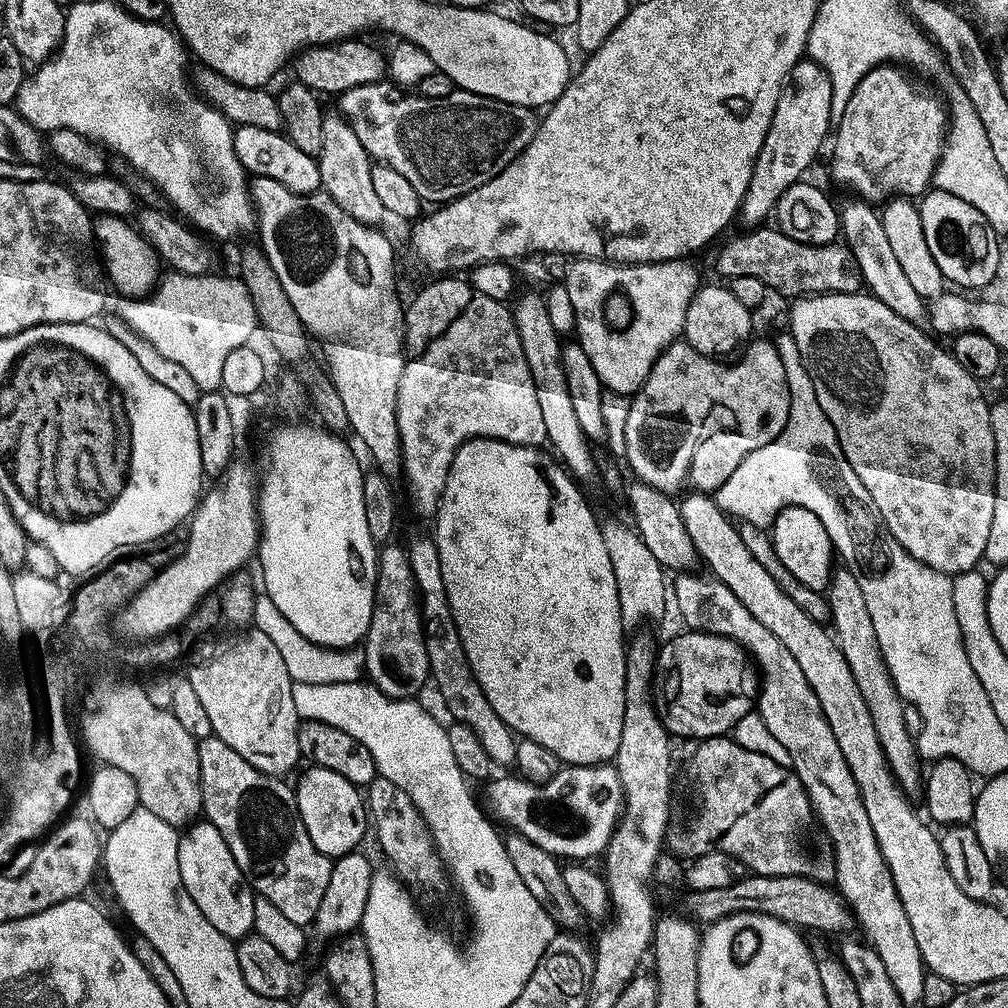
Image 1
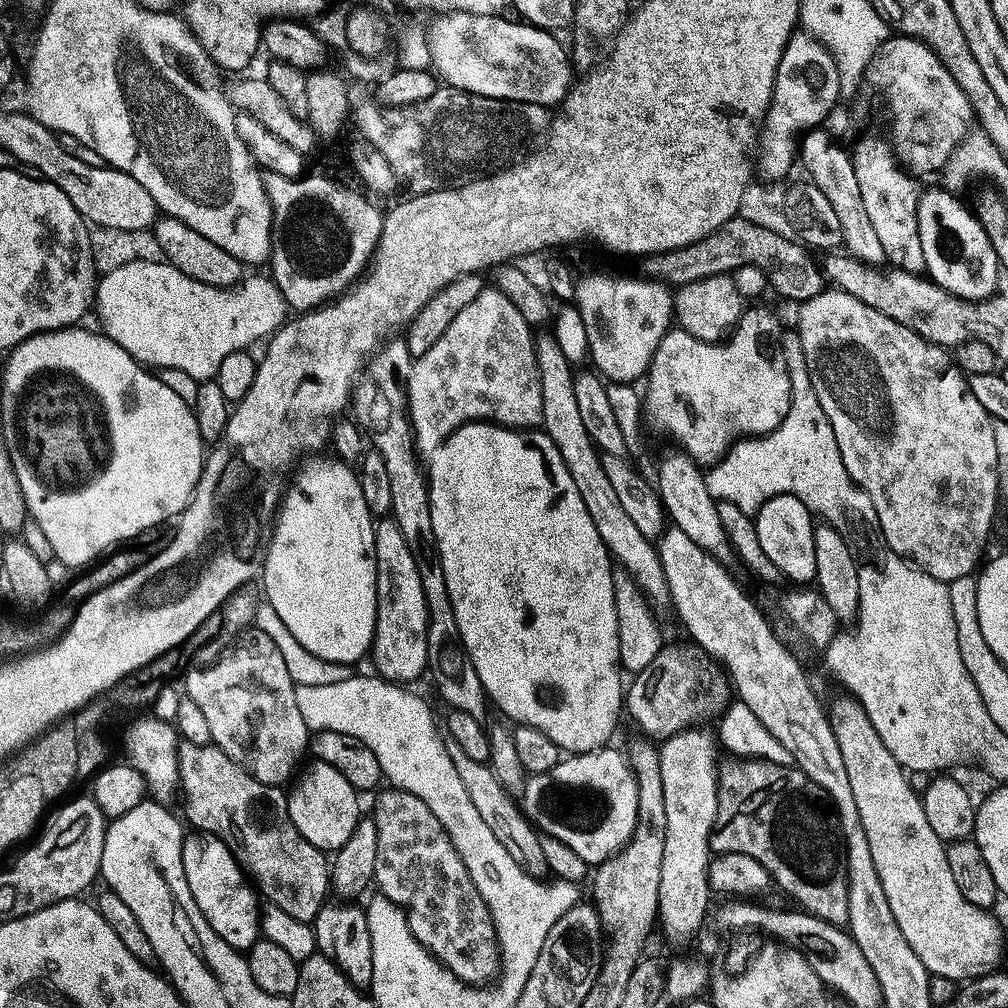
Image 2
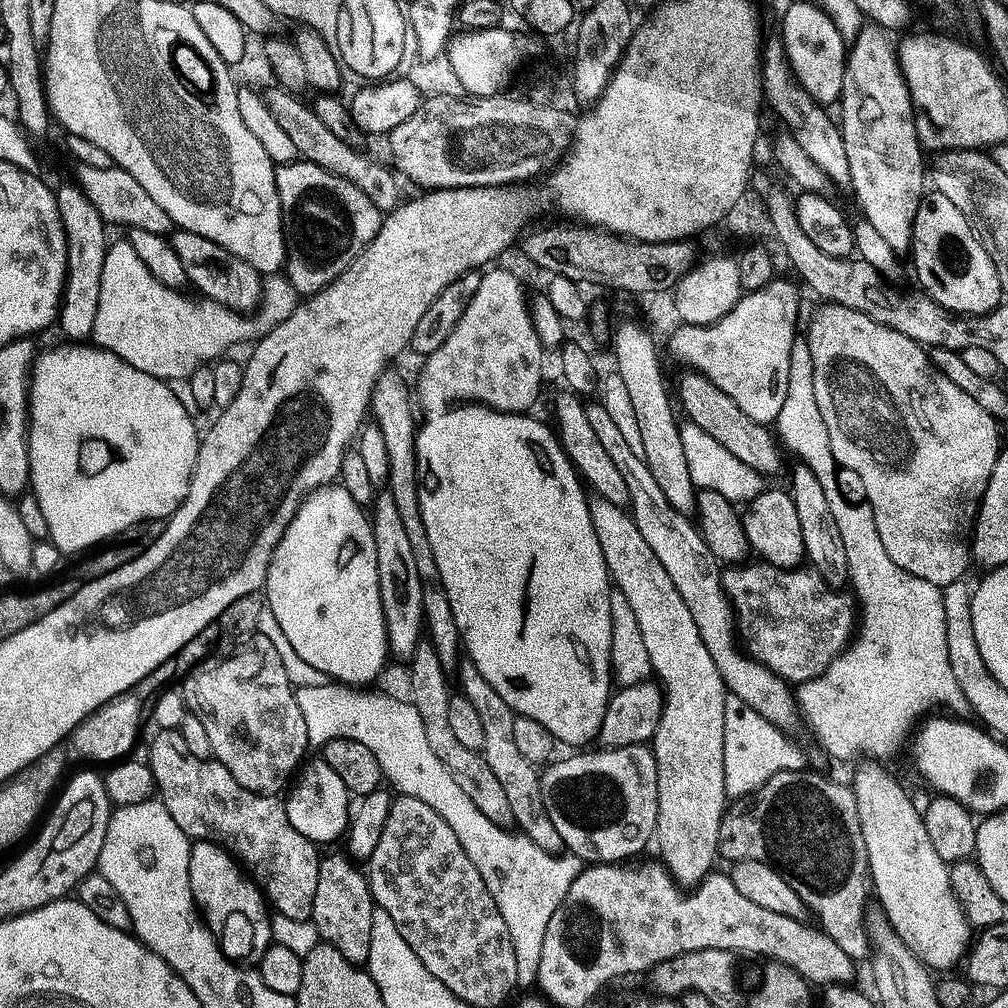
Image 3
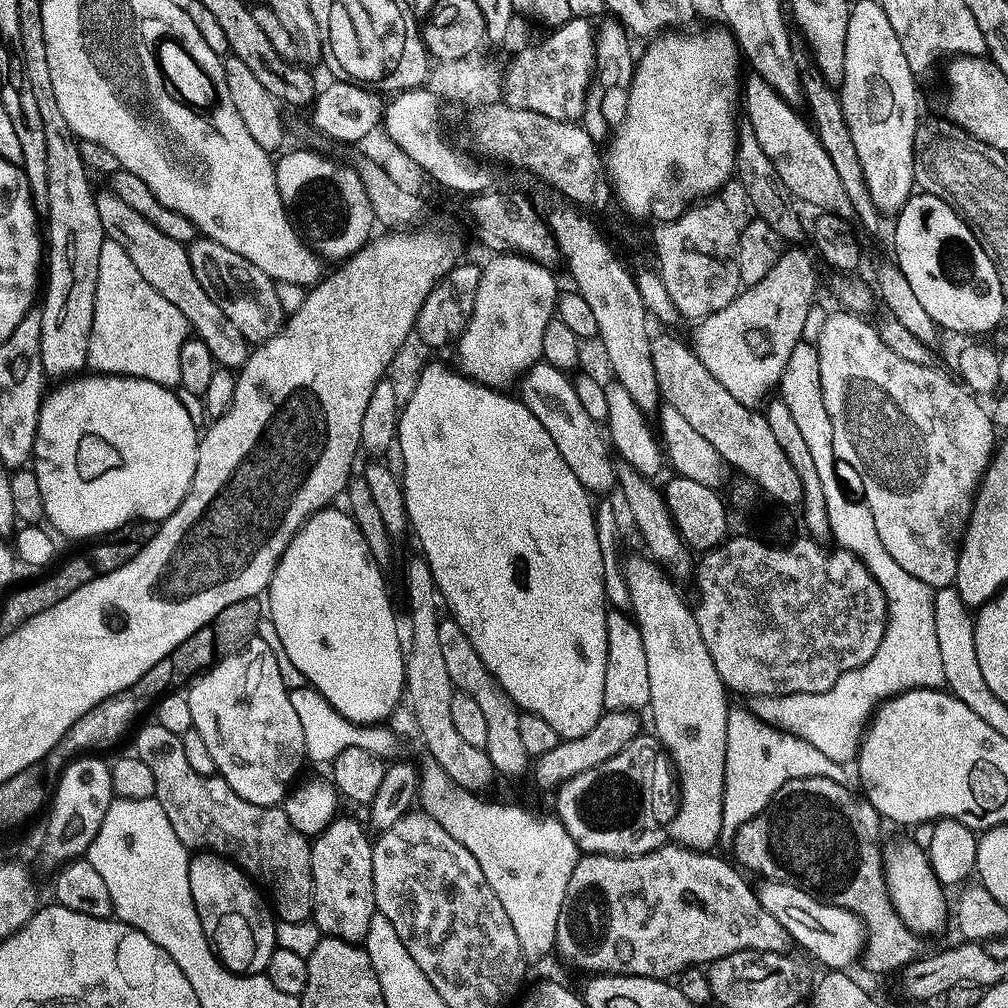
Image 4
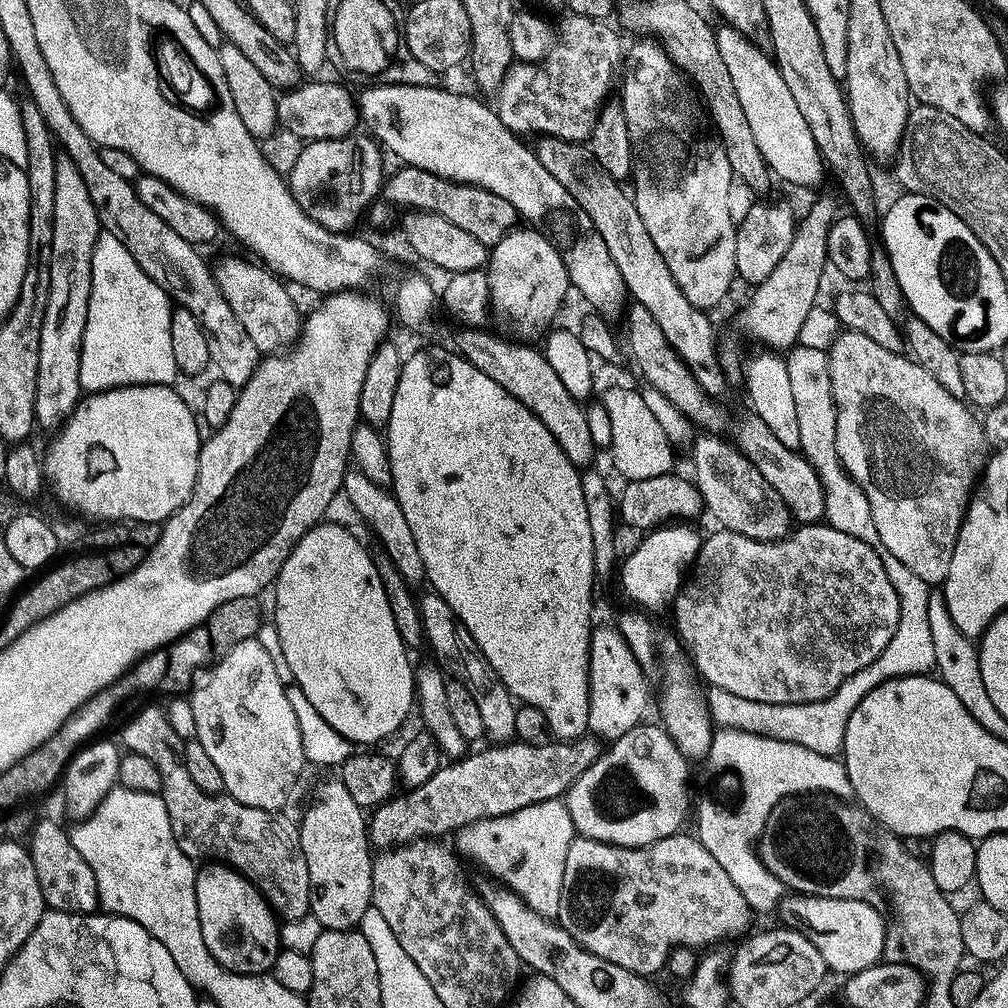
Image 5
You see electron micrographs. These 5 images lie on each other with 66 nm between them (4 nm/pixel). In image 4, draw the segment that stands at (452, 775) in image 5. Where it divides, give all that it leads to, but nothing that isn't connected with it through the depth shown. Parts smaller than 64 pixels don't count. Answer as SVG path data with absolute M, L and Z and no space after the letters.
M607 711L590 735L584 735L580 739L561 741L557 749L537 757L532 768L532 776L535 776L540 787L554 790L578 774L605 765L641 735L642 728L640 728L638 717L640 716L635 711Z

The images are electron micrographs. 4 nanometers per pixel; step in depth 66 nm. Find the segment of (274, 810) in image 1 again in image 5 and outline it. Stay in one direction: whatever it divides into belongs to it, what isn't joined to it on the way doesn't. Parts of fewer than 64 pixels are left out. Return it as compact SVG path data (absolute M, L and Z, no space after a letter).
M163 707L142 709L125 726L124 744L123 747L128 752L142 754L142 758L150 758L150 762L158 766L158 772L162 774L164 805L170 814L170 826L174 830L174 838L179 842L182 854L186 854L194 862L223 862L228 867L235 868L263 894L281 921L287 922L312 915L310 870L306 867L306 854L302 854L300 826L295 819L292 821L284 812L254 810L254 806L246 806L227 794L211 796L200 790L190 778L190 770L186 770L182 741L178 734L174 734L170 718Z

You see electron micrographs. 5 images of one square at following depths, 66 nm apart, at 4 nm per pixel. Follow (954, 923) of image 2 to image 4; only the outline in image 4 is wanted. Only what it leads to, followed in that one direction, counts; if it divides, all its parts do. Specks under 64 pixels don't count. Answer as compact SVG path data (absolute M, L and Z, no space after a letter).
M896 844L892 849L887 849L886 875L892 905L904 925L921 938L938 935L948 918L950 920L950 902L948 906L948 900L944 897L945 885L936 877L927 851L916 844Z

